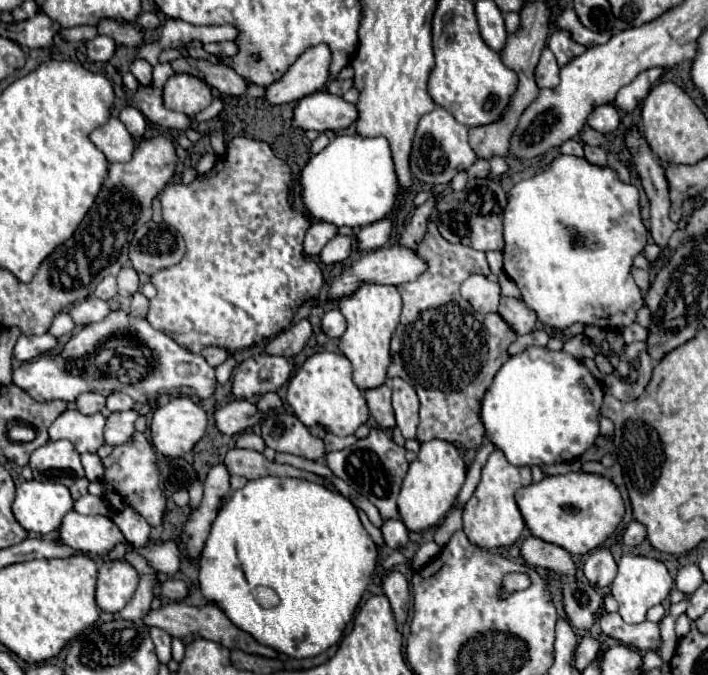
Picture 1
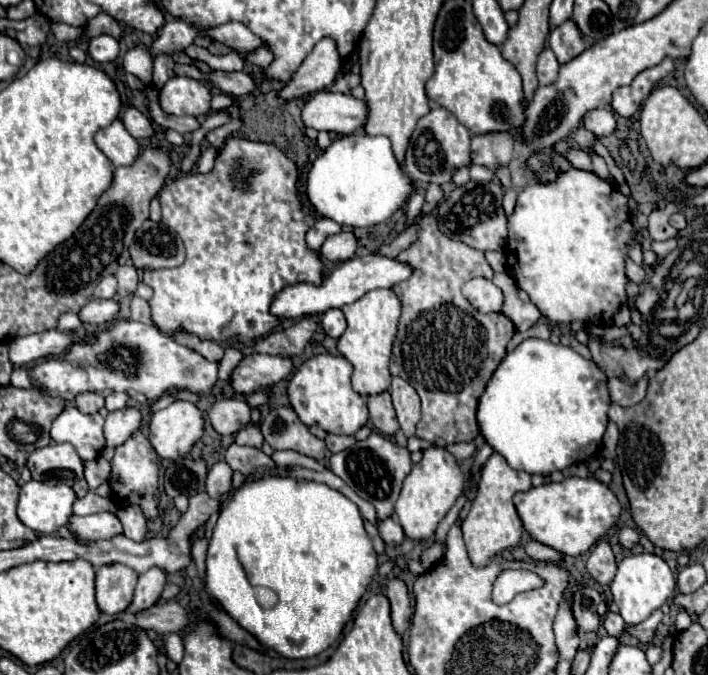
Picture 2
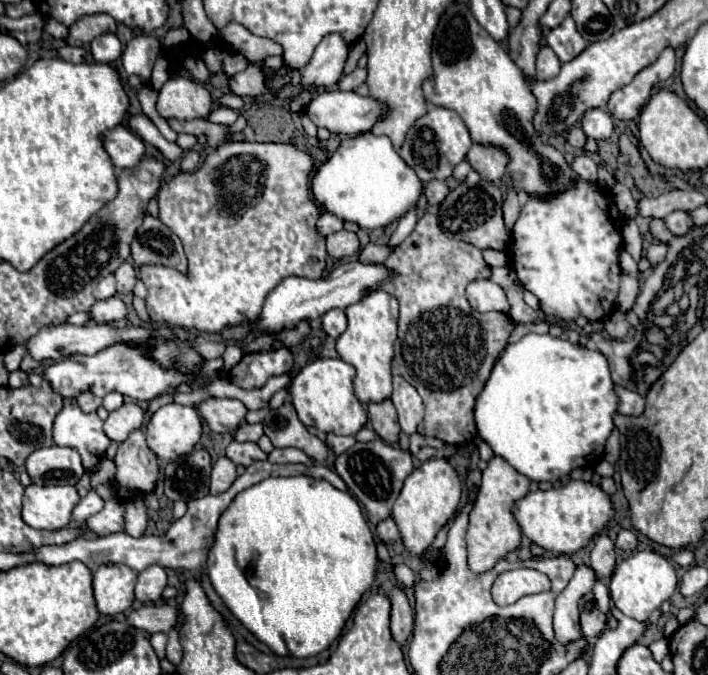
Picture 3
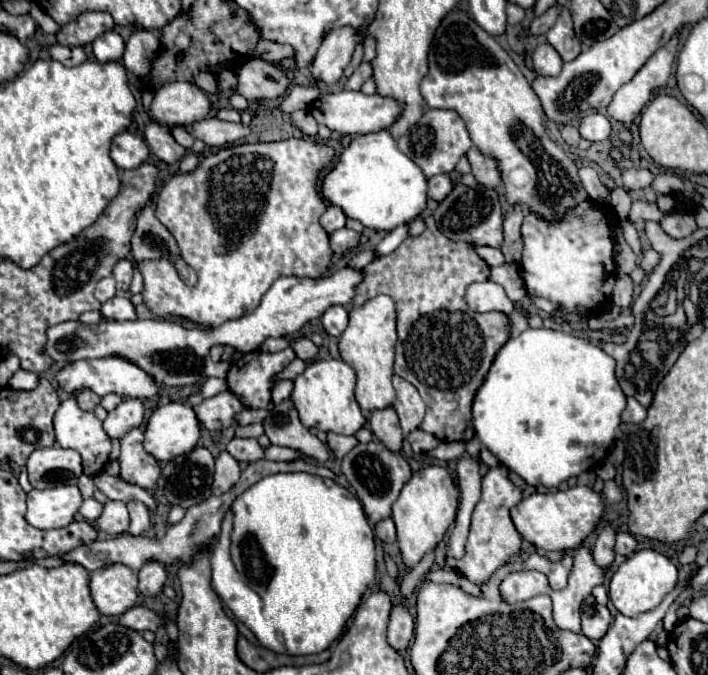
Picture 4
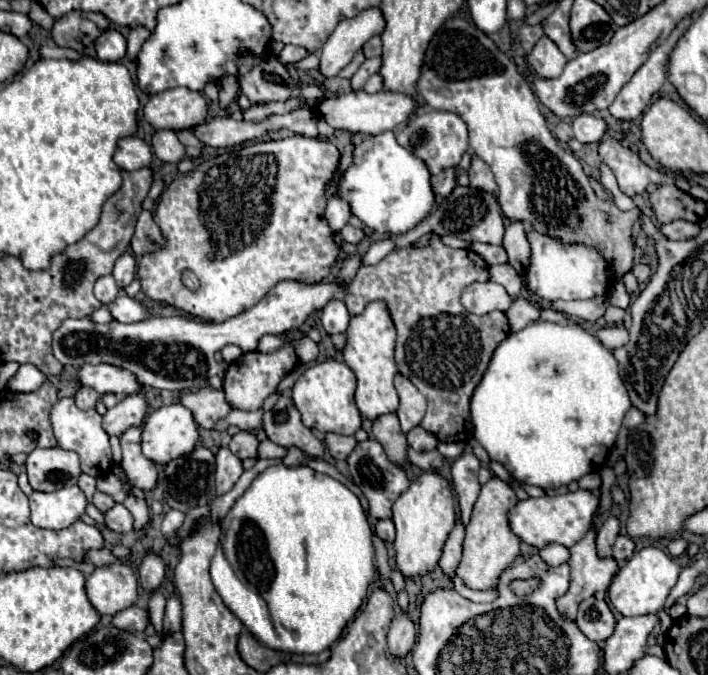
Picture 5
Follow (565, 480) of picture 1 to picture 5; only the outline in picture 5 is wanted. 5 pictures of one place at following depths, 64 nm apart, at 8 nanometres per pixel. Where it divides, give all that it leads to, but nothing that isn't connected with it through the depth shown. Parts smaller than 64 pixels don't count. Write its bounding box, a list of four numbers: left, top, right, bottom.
[508,488,600,548]

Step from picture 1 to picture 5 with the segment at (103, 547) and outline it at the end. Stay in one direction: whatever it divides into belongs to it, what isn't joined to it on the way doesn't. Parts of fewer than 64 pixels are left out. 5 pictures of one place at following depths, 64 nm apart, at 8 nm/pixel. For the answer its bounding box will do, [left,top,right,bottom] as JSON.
[104,504,132,532]

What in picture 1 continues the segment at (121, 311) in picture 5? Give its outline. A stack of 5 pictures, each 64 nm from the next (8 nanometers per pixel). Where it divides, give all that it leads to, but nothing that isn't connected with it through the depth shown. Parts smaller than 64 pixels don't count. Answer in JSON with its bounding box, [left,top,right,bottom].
[68,296,110,328]

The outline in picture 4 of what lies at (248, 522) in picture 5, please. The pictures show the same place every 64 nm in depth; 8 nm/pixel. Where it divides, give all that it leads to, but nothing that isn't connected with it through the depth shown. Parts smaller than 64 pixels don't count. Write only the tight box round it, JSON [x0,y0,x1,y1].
[210,472,376,656]

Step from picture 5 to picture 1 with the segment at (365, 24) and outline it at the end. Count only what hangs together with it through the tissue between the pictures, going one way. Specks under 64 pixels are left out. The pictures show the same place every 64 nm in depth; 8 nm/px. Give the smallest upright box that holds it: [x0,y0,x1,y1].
[266,44,328,106]

